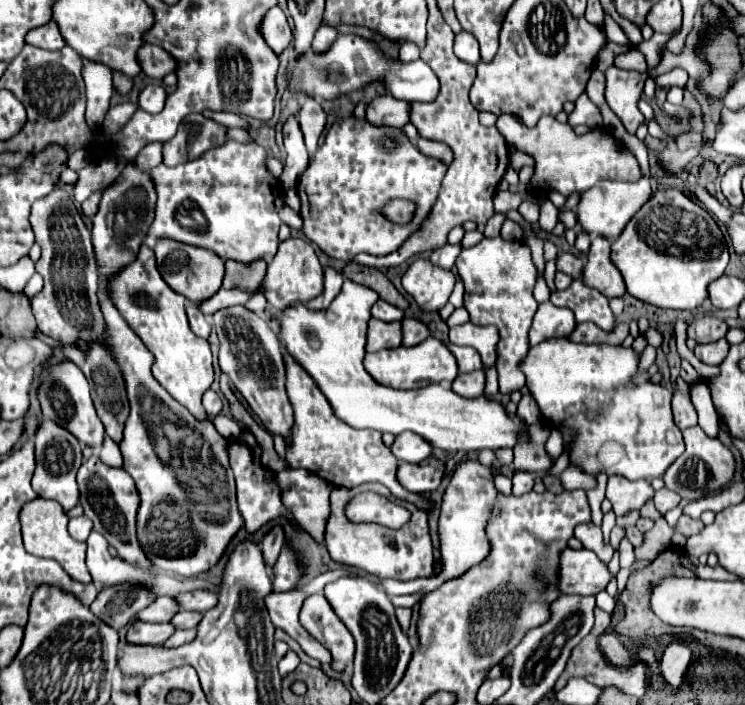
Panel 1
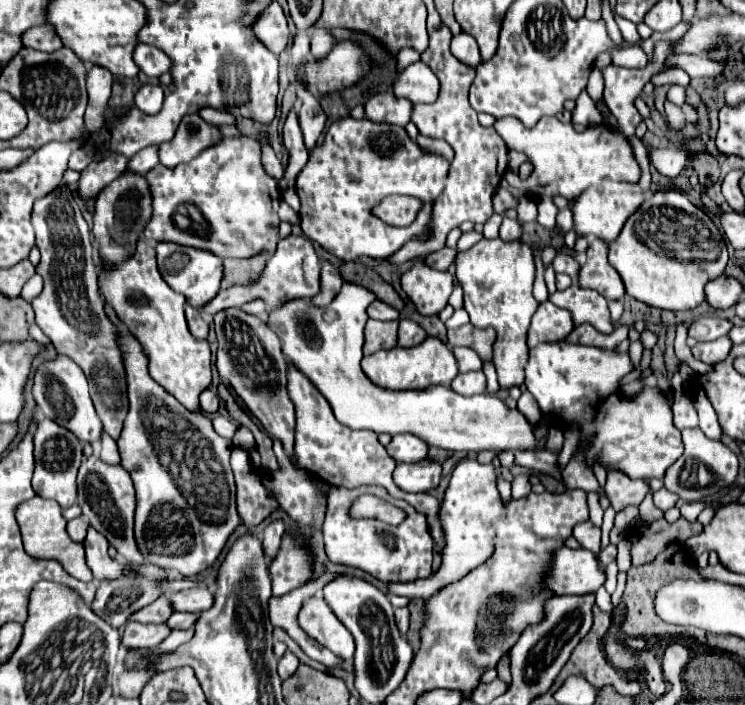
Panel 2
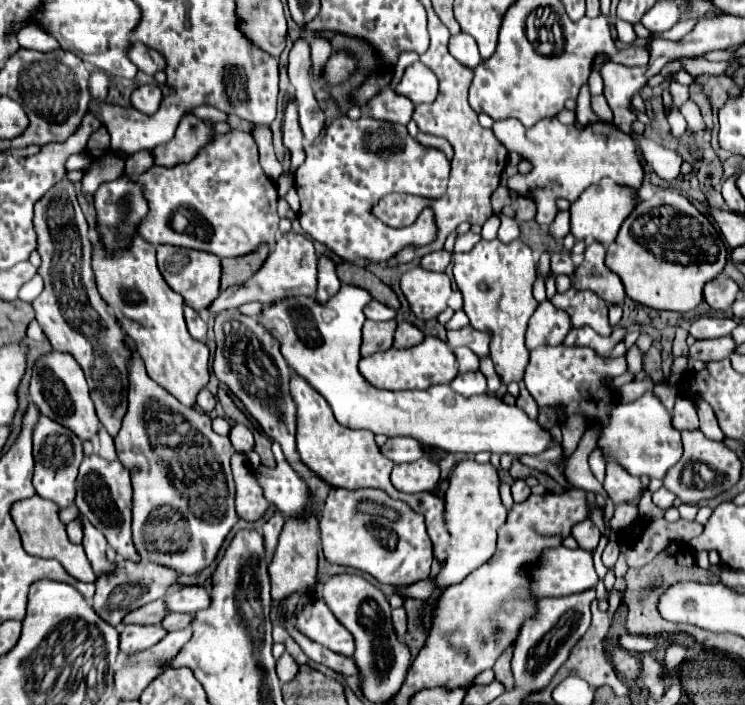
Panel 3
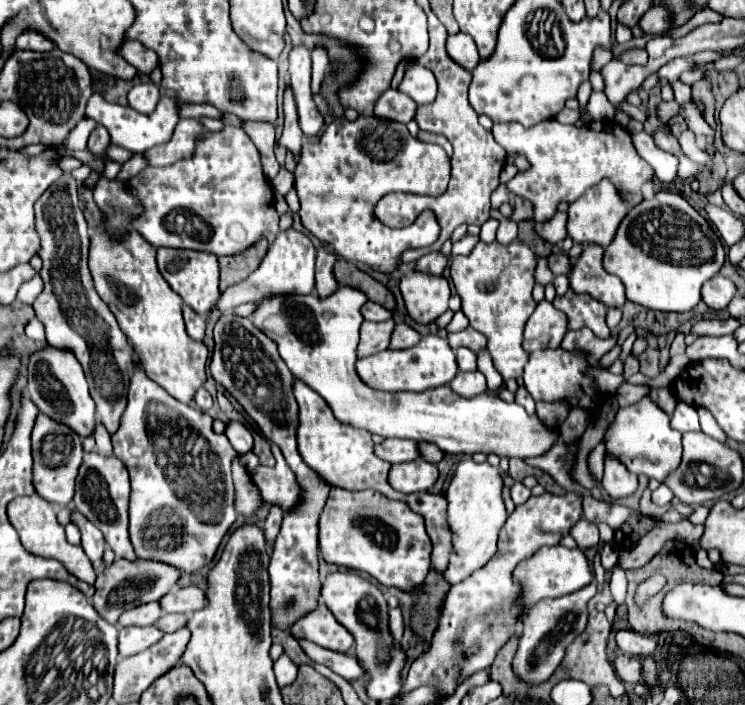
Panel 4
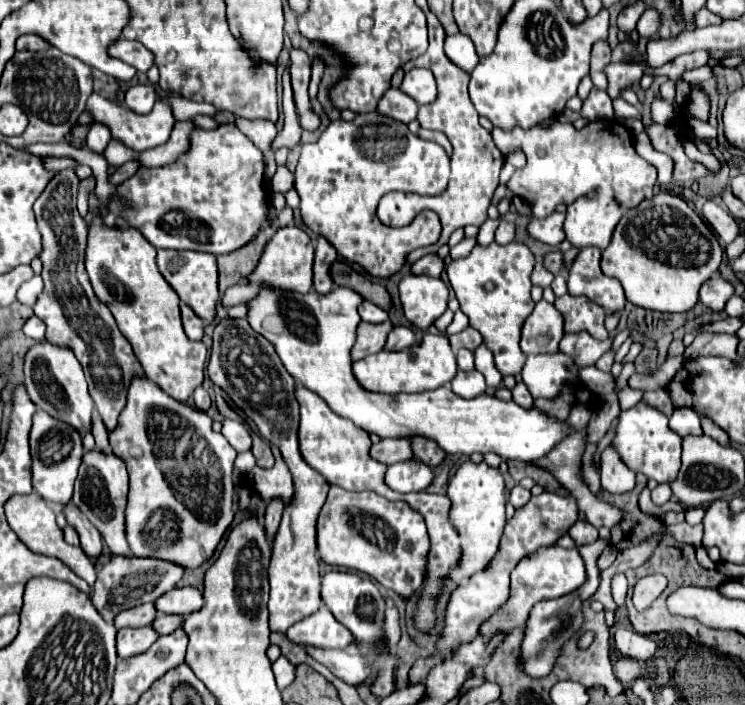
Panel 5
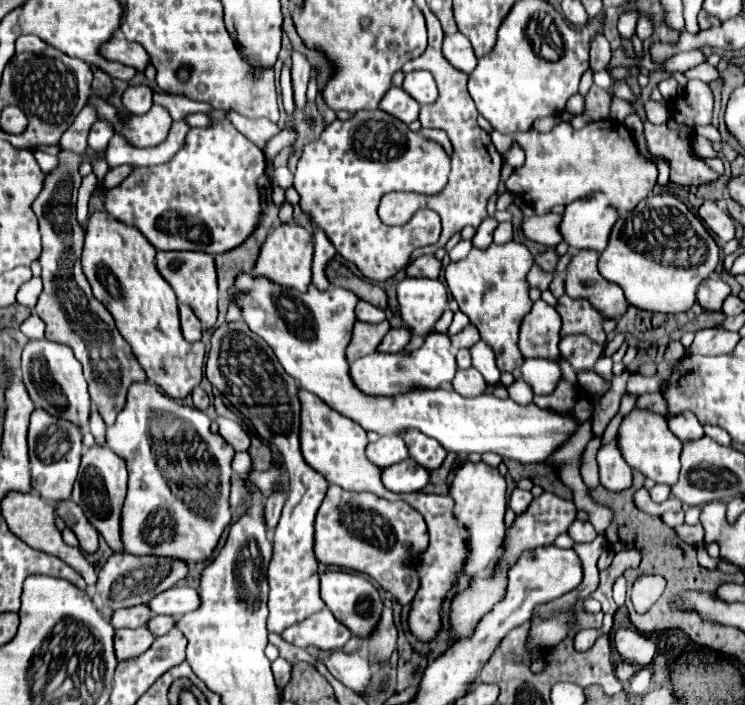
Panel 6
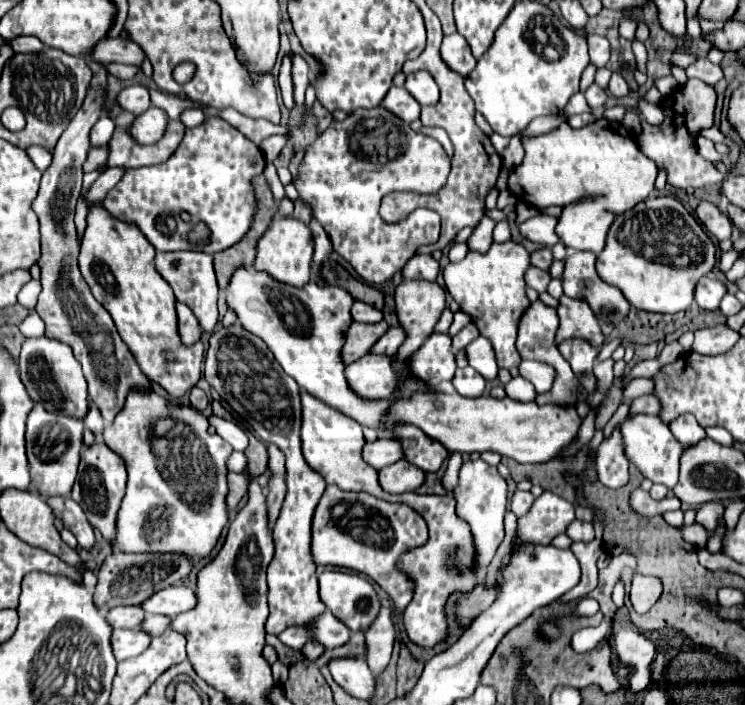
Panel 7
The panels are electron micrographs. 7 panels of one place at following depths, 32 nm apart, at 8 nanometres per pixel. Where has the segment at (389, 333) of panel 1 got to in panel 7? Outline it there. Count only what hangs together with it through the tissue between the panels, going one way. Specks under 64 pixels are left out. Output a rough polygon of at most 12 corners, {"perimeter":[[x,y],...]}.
{"perimeter":[[352,322],[342,346],[344,364],[362,358],[386,332],[386,322]]}

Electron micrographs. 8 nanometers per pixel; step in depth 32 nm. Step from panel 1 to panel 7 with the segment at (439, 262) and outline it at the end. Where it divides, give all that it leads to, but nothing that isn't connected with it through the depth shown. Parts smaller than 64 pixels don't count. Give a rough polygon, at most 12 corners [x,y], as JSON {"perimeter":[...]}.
{"perimeter":[[416,254],[402,268],[404,280],[432,280],[438,262]]}

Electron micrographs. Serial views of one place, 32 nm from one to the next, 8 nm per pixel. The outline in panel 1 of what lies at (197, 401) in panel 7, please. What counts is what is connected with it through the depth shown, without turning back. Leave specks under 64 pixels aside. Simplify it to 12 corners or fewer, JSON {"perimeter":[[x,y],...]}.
{"perimeter":[[214,390],[202,396],[202,406],[208,416],[216,416],[222,400]]}

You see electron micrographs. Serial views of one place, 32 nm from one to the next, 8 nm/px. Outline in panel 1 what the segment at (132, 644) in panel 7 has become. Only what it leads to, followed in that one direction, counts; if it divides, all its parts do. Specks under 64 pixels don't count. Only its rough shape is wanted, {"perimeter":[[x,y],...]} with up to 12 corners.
{"perimeter":[[130,622],[126,644],[158,646],[174,632],[172,624]]}

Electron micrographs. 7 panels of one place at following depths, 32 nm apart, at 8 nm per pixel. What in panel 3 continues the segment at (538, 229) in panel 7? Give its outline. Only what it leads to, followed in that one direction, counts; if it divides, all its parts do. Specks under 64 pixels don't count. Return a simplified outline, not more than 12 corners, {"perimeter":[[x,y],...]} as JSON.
{"perimeter":[[558,212],[548,226],[554,240],[562,240],[568,234],[568,212]]}

